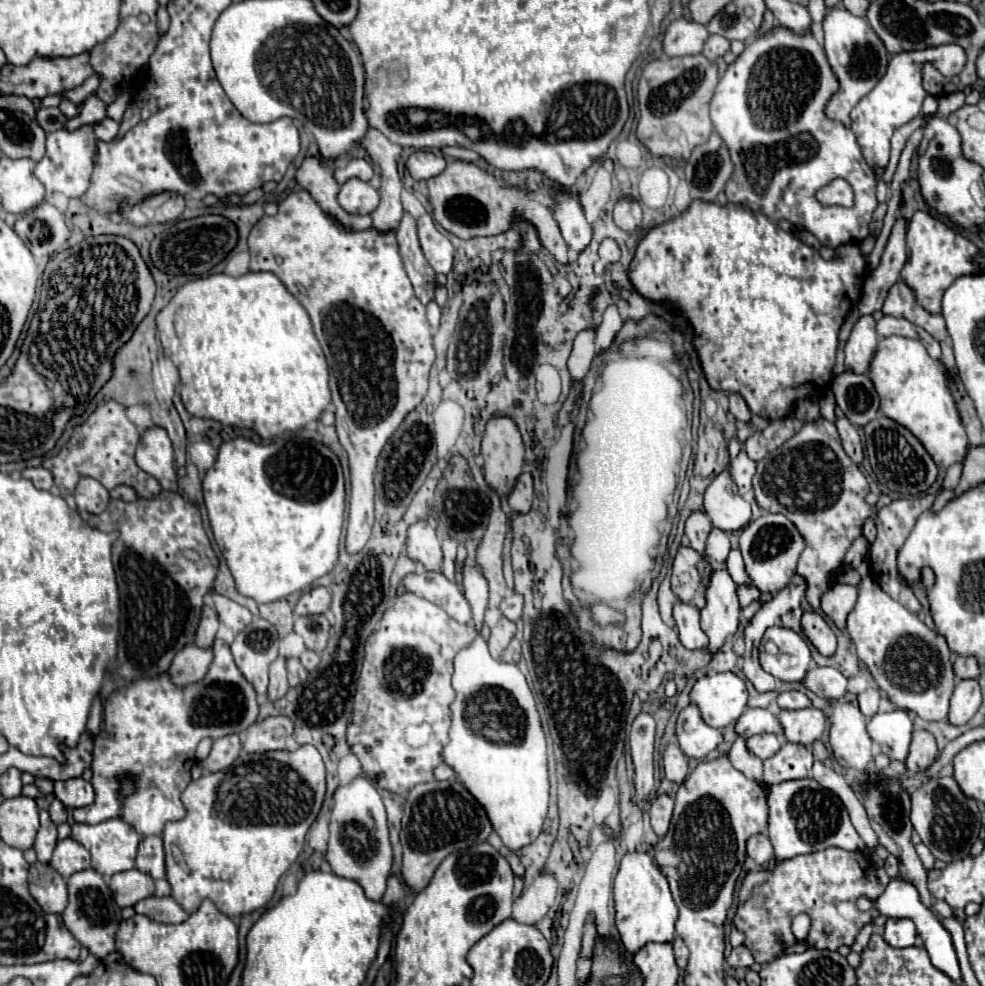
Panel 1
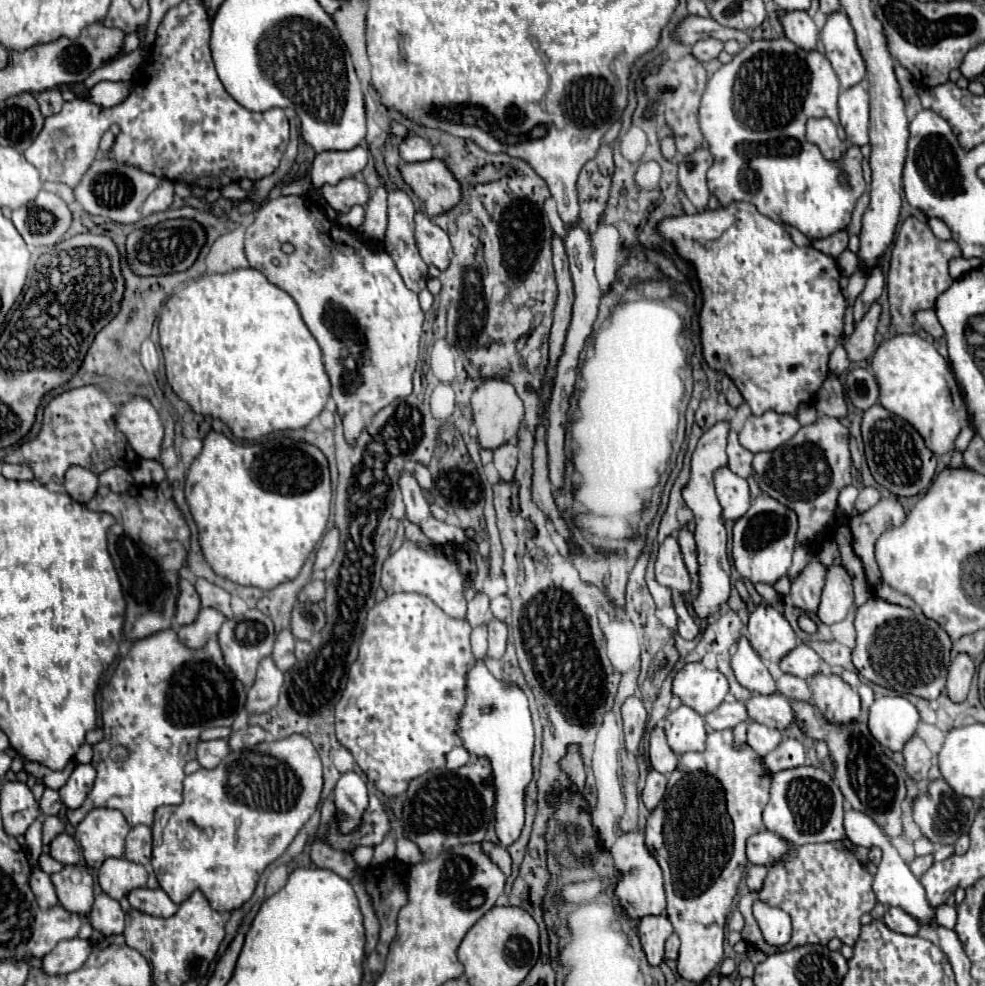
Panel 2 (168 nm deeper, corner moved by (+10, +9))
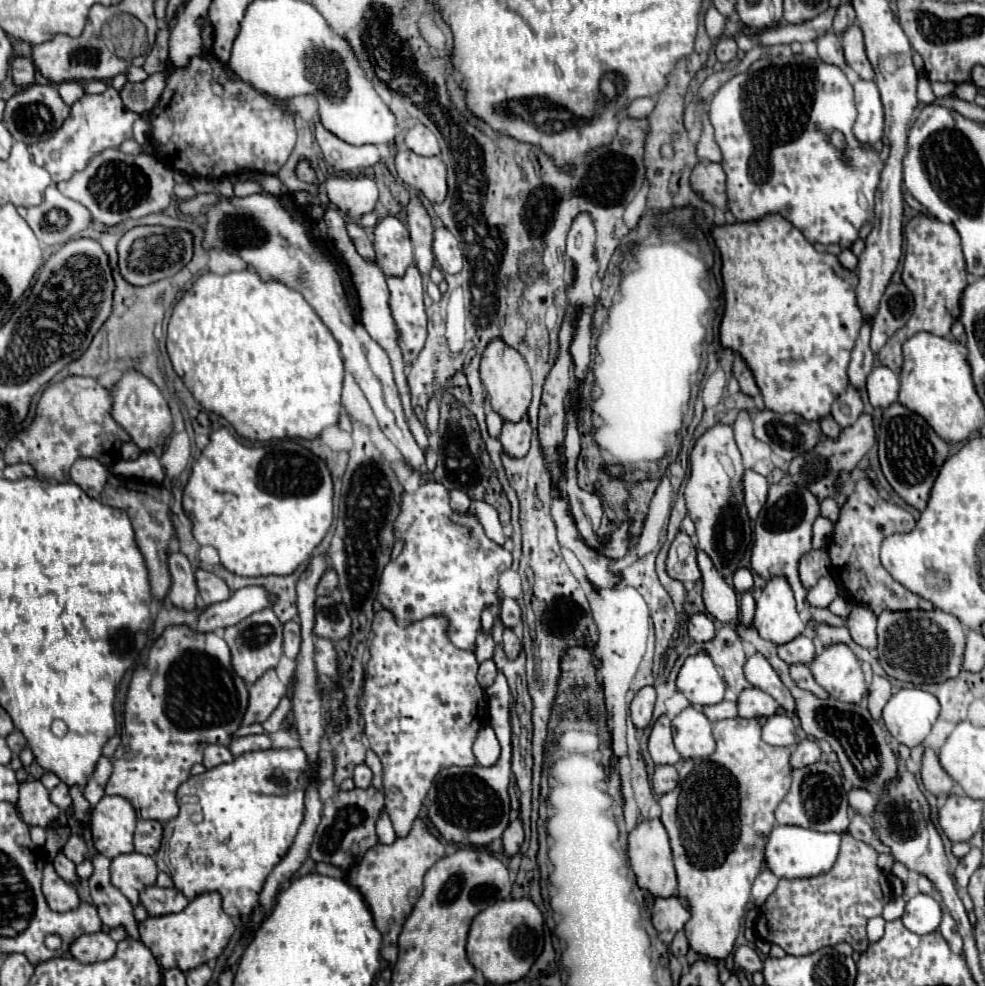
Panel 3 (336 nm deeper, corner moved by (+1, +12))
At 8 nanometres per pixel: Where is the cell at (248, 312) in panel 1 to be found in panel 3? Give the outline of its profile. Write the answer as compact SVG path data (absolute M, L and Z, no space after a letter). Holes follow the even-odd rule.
M251 269L227 275L201 275L173 309L167 331L167 353L195 401L207 411L225 417L243 439L315 439L325 427L339 421L345 377L339 341L299 291L277 281L261 281Z

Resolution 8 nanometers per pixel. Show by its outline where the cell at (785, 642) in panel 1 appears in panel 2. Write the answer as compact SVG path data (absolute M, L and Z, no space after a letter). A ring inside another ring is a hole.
M758 606L750 614L748 640L762 660L780 662L796 648L796 634L788 620L772 606Z

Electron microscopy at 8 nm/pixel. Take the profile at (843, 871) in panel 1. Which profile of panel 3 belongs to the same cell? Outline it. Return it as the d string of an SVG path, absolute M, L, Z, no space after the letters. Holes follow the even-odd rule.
M845 833L839 859L829 873L811 879L779 881L777 889L761 907L763 917L757 925L757 931L761 939L779 945L789 955L813 953L821 947L833 947L841 941L863 953L869 947L865 933L867 921L881 915L883 907L891 901L891 895L891 883L877 867L877 851L871 845Z

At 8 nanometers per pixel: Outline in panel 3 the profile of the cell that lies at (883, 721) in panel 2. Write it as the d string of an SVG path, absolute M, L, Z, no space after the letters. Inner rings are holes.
M899 689L883 709L883 721L893 739L907 747L923 743L939 717L939 701L923 689Z

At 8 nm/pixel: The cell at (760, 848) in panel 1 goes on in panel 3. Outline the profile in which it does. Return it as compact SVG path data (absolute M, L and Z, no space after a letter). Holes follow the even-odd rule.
M777 825L773 827L765 847L767 867L779 879L809 879L827 873L835 865L839 855L839 843L839 833L817 833L813 829L801 829L797 825Z

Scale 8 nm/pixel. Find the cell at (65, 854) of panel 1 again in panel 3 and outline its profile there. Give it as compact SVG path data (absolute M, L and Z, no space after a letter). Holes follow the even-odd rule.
M71 835L71 837L67 839L65 847L63 847L63 853L65 853L75 865L79 865L79 863L87 857L87 845L85 845L85 841L83 841L79 835Z

